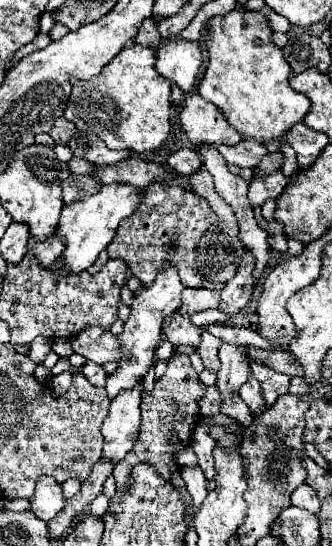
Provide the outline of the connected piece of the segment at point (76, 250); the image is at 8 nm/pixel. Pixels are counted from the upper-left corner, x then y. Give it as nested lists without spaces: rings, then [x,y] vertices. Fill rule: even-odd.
[[[121,183],[103,185],[101,191],[95,193],[93,197],[73,201],[71,205],[63,207],[61,217],[59,217],[59,225],[57,225],[57,237],[61,237],[65,249],[63,249],[57,263],[65,273],[77,275],[77,273],[85,271],[89,265],[93,265],[97,255],[115,237],[119,223],[137,209],[137,203],[139,203],[137,191],[143,191],[143,189],[135,189],[131,185],[121,185]]]

